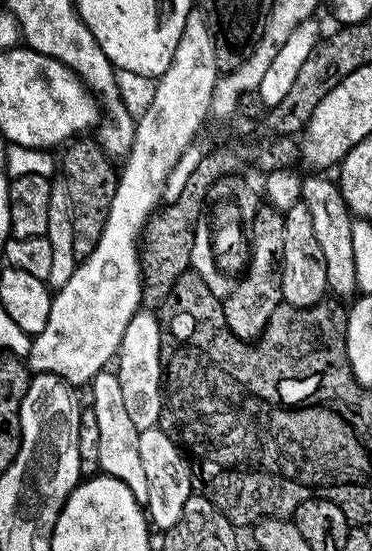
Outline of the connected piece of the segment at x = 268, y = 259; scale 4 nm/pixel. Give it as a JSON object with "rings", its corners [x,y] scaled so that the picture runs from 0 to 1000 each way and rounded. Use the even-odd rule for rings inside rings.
{"rings":[[[702,370],[675,416],[667,419],[669,475],[626,528],[599,543],[605,588],[648,621],[677,623],[699,613],[718,588],[734,581],[745,555],[758,554],[755,481],[761,479],[761,441],[766,390],[720,370]]]}

